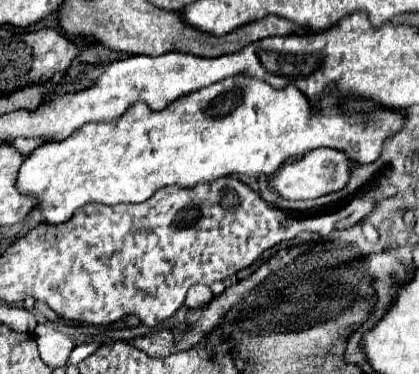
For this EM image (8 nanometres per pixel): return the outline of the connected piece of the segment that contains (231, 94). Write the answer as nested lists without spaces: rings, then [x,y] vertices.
[[[239,75],[173,101],[163,111],[151,111],[145,103],[137,103],[115,121],[83,125],[83,129],[77,129],[65,141],[39,145],[21,165],[17,189],[21,195],[37,201],[35,207],[41,211],[45,223],[57,225],[71,219],[77,209],[89,203],[143,203],[163,187],[191,189],[197,183],[213,183],[227,175],[269,175],[289,157],[305,155],[317,147],[343,151],[355,163],[371,163],[379,157],[383,139],[399,129],[401,117],[403,113],[385,111],[381,107],[373,109],[373,103],[363,105],[357,101],[351,101],[351,105],[347,101],[347,107],[327,107],[315,115],[309,111],[309,103],[297,87],[273,89],[265,81]]]

